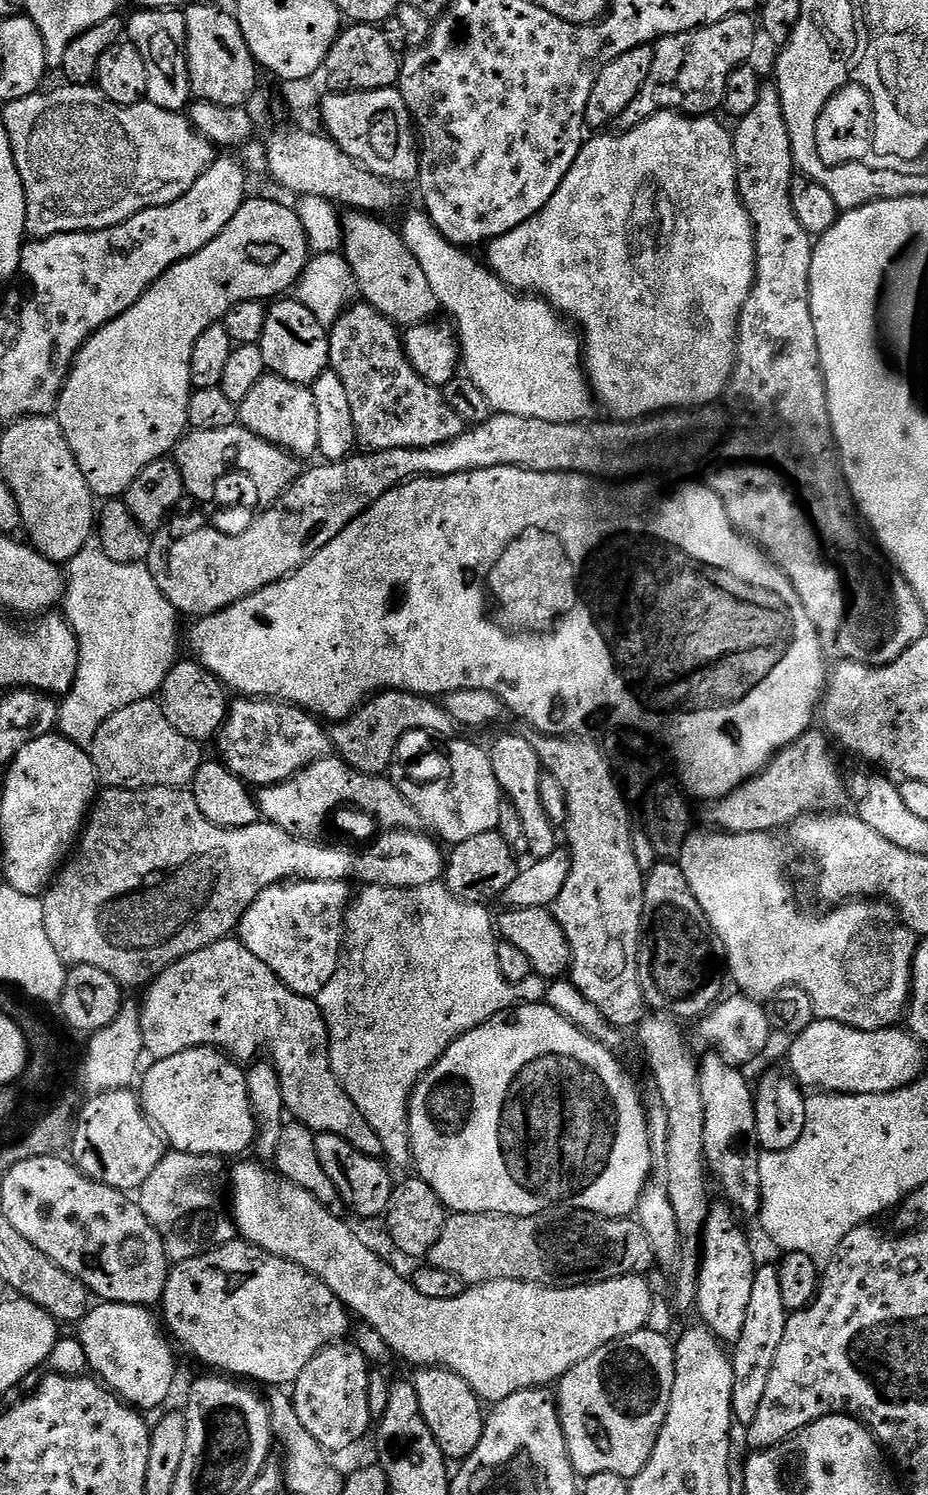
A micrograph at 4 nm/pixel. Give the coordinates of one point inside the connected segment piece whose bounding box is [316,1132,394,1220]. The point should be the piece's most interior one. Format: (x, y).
(365, 1185)

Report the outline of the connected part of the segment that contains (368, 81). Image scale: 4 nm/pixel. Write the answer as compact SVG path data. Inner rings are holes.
M349 23L330 46L324 60L323 75L328 75L329 89L340 94L355 94L395 88L400 82L401 57L396 56L383 27L375 24Z

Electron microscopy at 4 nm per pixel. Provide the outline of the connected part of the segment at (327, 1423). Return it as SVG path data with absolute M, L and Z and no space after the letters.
M337 1342L326 1345L319 1354L310 1358L310 1362L306 1362L306 1370L302 1370L296 1383L291 1385L292 1405L298 1419L302 1421L302 1426L306 1426L306 1431L314 1438L314 1442L323 1446L325 1452L344 1452L347 1448L354 1447L367 1432L369 1435L374 1424L368 1401L369 1371L370 1365L362 1350L358 1350L351 1342Z

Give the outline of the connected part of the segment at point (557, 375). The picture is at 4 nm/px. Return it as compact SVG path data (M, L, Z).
M423 210L410 213L398 224L398 231L410 254L418 258L418 266L422 266L426 282L430 282L430 290L434 290L437 305L442 306L443 311L445 308L452 312L451 319L460 342L463 371L472 379L474 386L486 394L496 412L542 418L550 422L584 422L593 415L594 393L584 370L581 337L565 323L555 308L548 305L547 300L540 299L536 294L521 294L517 289L503 284L497 276L492 275L487 263L480 261L479 264L468 253L471 251L448 243L448 239L432 225L431 218Z

